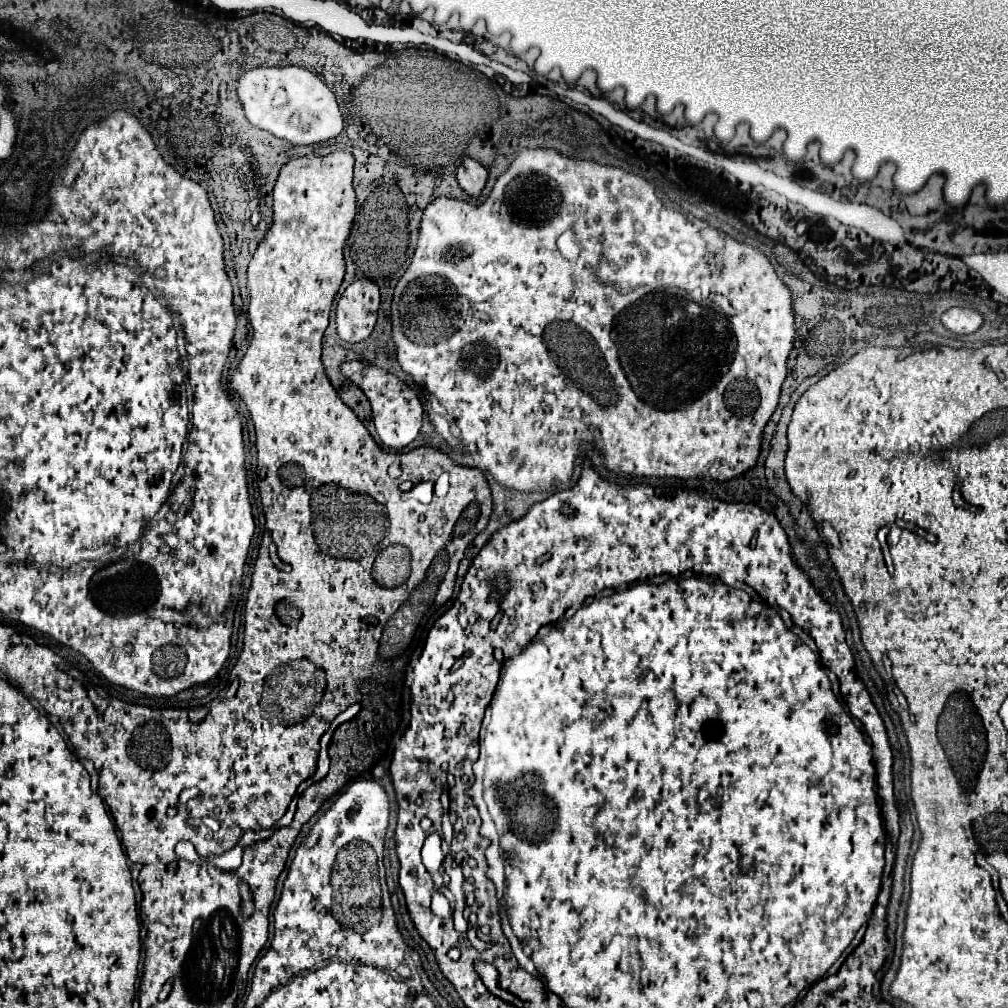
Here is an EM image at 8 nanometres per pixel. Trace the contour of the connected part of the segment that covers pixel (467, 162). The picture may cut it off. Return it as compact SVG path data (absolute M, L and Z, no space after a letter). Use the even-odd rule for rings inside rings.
M465 158L463 164L459 166L457 170L457 180L459 180L459 186L473 198L477 198L481 194L481 190L485 188L485 182L487 182L487 176L489 172L473 158Z

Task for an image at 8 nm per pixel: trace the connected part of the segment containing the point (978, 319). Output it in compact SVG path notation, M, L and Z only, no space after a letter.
M951 308L941 316L941 324L953 334L971 334L983 324L983 316L971 308Z

